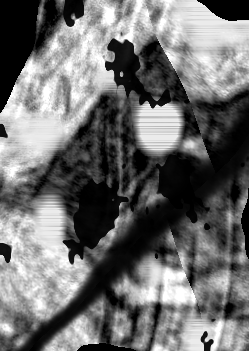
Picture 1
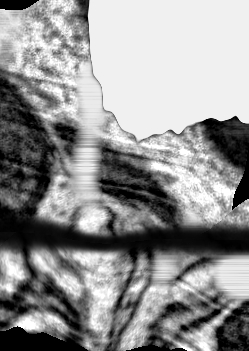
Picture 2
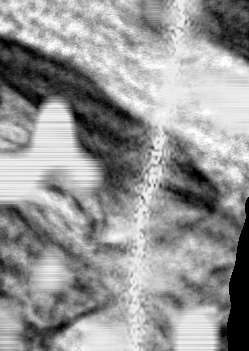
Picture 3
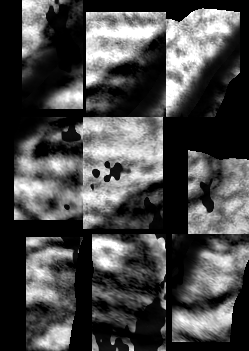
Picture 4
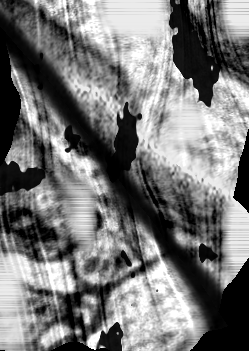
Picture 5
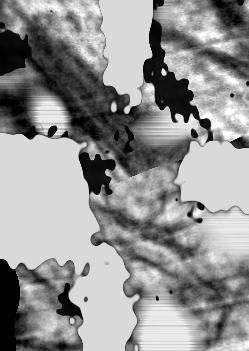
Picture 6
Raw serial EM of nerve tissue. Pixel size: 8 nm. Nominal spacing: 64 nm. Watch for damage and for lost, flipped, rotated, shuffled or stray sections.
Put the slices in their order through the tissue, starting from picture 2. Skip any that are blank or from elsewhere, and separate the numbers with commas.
2, 6, 4, 3, 5, 1

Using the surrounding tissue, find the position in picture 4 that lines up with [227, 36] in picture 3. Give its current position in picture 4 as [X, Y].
[117, 329]

